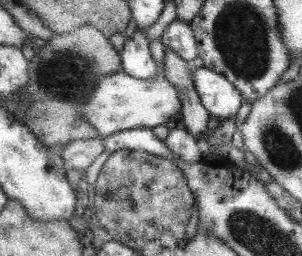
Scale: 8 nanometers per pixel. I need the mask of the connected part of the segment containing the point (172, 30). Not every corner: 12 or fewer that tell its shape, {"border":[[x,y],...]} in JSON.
{"border":[[175,18],[159,40],[190,64],[197,56],[193,31]]}

